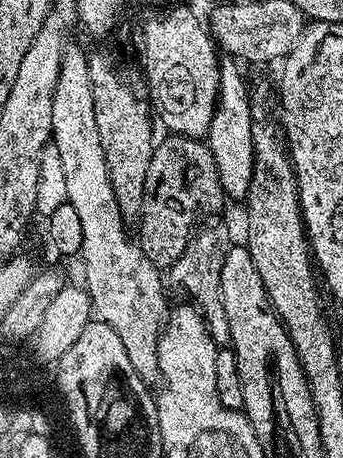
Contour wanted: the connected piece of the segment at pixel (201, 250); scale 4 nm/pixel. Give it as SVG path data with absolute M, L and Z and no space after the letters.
M216 227L199 228L190 236L190 241L177 261L167 270L167 282L173 291L180 291L190 298L195 307L202 313L210 335L215 344L222 345L229 340L227 318L224 314L223 297L220 293L220 276L224 267L224 260L230 252L232 240L226 228Z

